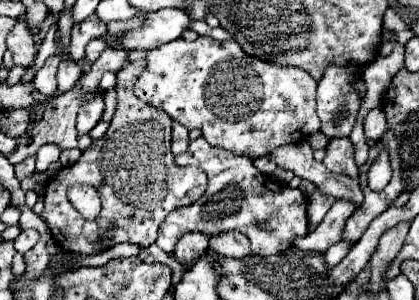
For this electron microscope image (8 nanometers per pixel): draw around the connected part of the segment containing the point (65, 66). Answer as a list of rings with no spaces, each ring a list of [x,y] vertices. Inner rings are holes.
[[[64,58],[64,60],[60,62],[58,74],[56,74],[56,78],[58,78],[58,94],[68,92],[68,90],[78,82],[80,76],[82,76],[80,64],[74,62],[74,60],[70,60],[70,58]]]

